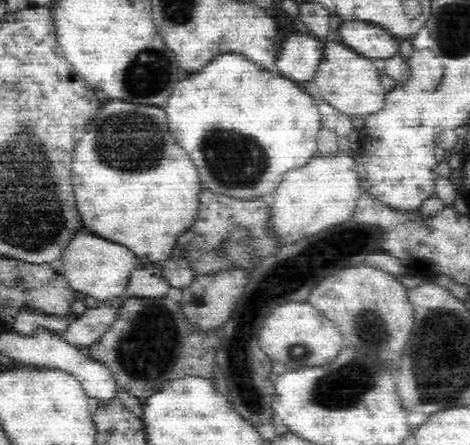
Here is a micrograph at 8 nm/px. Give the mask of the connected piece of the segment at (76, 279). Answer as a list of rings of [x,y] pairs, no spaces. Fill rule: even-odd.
[[[87,227],[76,232],[67,242],[60,259],[63,261],[61,273],[73,289],[80,290],[99,300],[116,299],[123,295],[131,272],[135,269],[135,265],[139,263],[137,254],[131,251],[127,245],[105,239],[105,237],[95,234]]]

